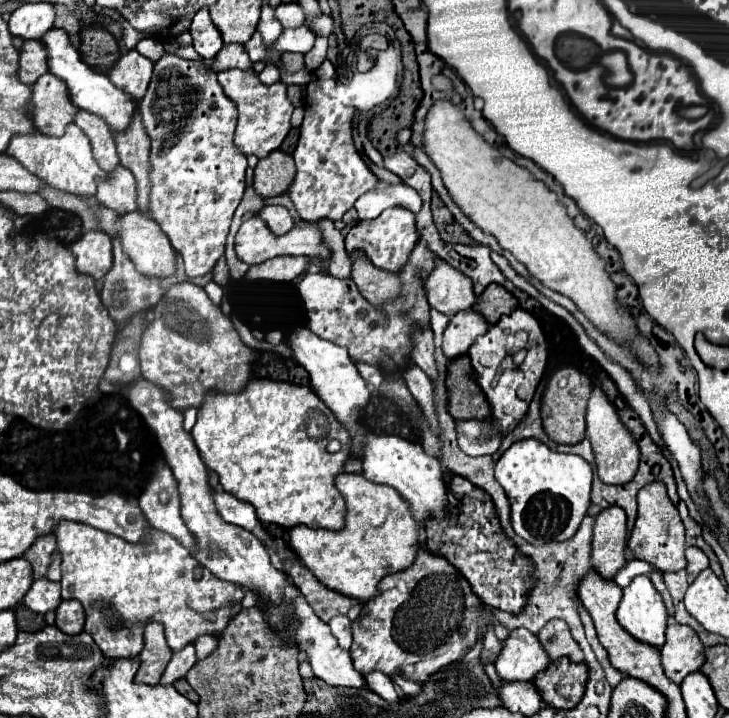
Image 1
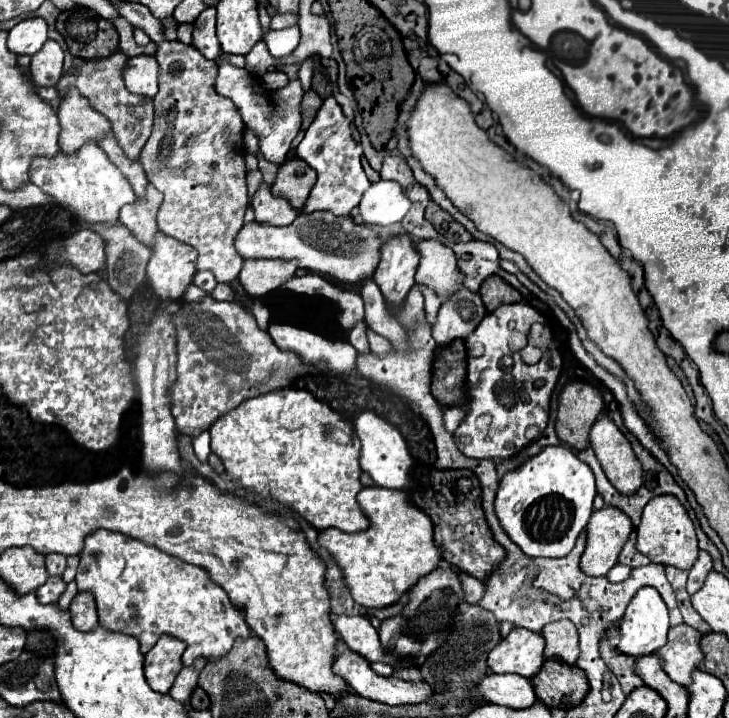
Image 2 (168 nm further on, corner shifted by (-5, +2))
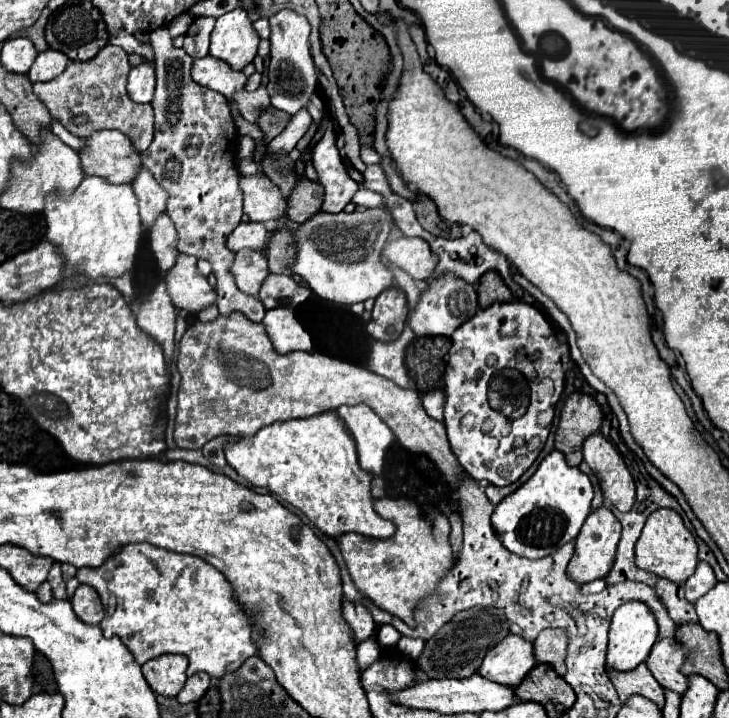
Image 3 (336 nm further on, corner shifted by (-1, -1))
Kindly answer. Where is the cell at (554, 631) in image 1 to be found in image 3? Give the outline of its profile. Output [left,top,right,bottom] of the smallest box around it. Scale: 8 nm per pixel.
[533,629,567,675]

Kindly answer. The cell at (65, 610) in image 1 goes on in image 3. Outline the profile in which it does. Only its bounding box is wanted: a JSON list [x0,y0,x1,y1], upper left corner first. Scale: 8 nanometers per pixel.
[71,585,105,625]

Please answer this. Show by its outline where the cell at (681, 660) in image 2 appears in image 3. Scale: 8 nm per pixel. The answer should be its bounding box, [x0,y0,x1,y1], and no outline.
[645,639,687,695]

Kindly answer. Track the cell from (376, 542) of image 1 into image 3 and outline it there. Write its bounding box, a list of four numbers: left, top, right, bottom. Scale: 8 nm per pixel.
[339,498,455,627]

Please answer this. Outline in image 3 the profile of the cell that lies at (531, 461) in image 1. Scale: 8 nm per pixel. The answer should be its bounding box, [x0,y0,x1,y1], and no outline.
[491,451,593,559]

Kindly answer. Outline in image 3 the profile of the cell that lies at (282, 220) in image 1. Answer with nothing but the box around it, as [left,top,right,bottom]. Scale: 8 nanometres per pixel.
[239,173,285,229]

